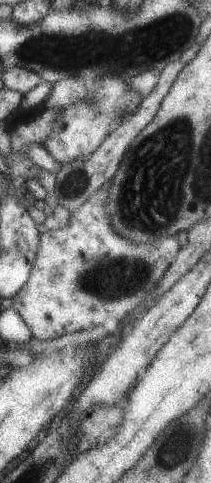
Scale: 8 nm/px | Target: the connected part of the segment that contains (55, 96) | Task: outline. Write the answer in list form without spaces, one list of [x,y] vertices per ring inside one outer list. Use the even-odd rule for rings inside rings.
[[[70,76],[58,80],[51,83],[50,94],[43,100],[44,107],[58,110],[67,105],[74,105],[85,98],[87,91],[88,86],[82,78]]]

